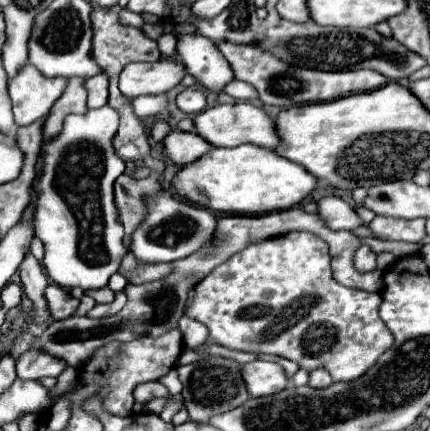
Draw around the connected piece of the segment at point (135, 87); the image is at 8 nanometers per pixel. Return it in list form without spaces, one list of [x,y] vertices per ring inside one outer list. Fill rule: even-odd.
[[[133,62],[123,68],[119,76],[119,90],[131,98],[141,94],[163,94],[175,88],[185,74],[187,72],[181,62]]]

